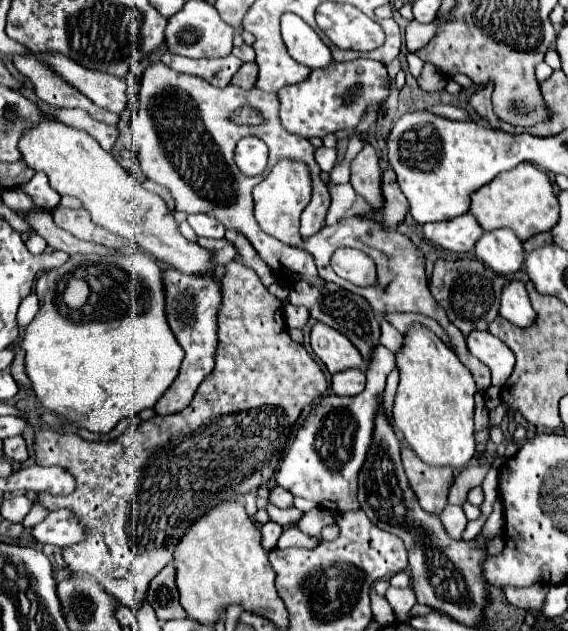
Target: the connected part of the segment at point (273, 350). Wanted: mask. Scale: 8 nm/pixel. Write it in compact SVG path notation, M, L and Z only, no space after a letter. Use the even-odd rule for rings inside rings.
M236 260L228 262L226 270L226 284L222 286L224 300L218 314L216 366L182 412L138 422L134 428L126 430L126 434L110 442L86 442L78 434L50 428L42 428L34 434L36 464L62 466L74 474L76 480L76 490L70 496L38 494L42 506L48 510L72 510L86 528L84 542L62 548L66 568L94 576L106 592L132 612L140 610L150 580L172 562L176 542L200 514L224 500L244 496L262 484L270 484L302 408L314 398L320 398L328 388L316 360L312 360L302 344L286 334L288 328L282 302L268 292L254 270Z

